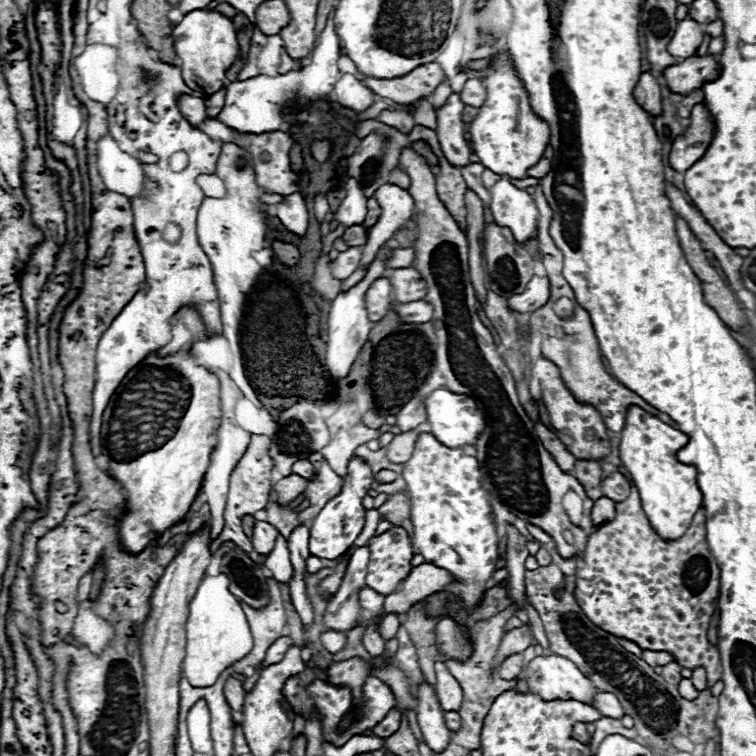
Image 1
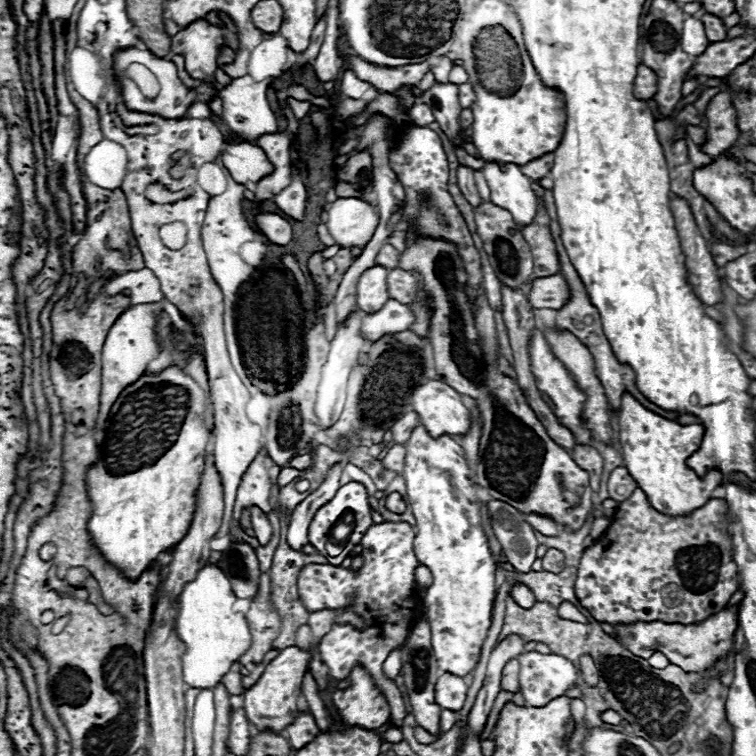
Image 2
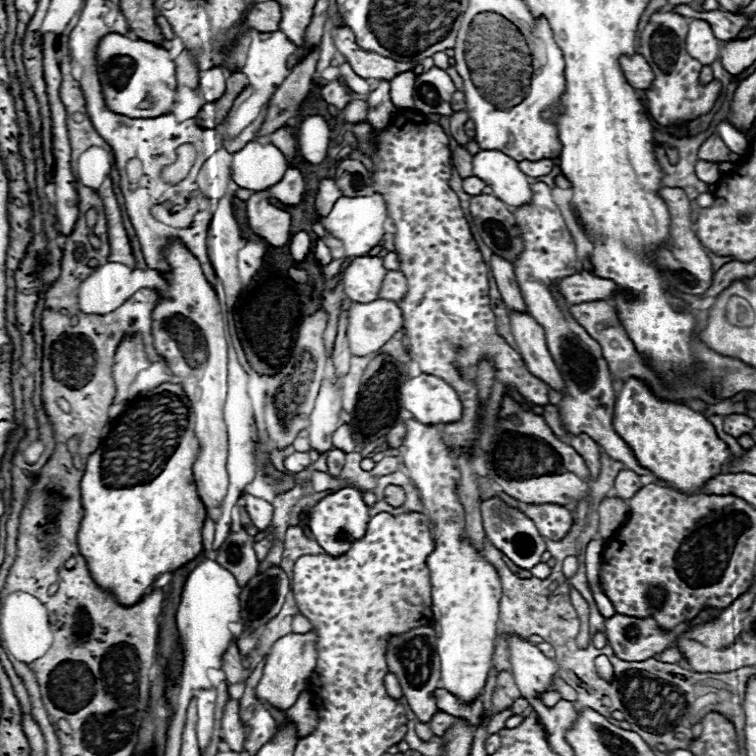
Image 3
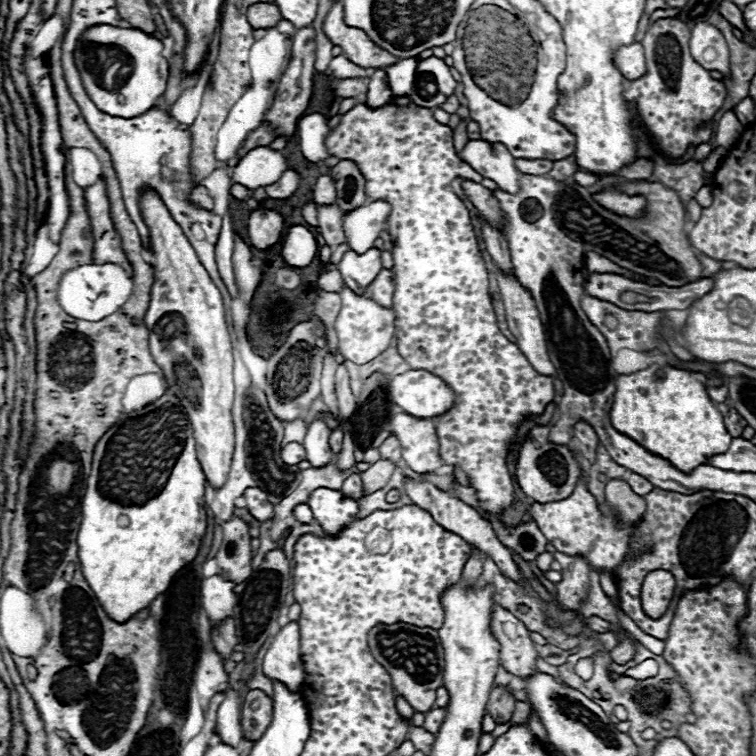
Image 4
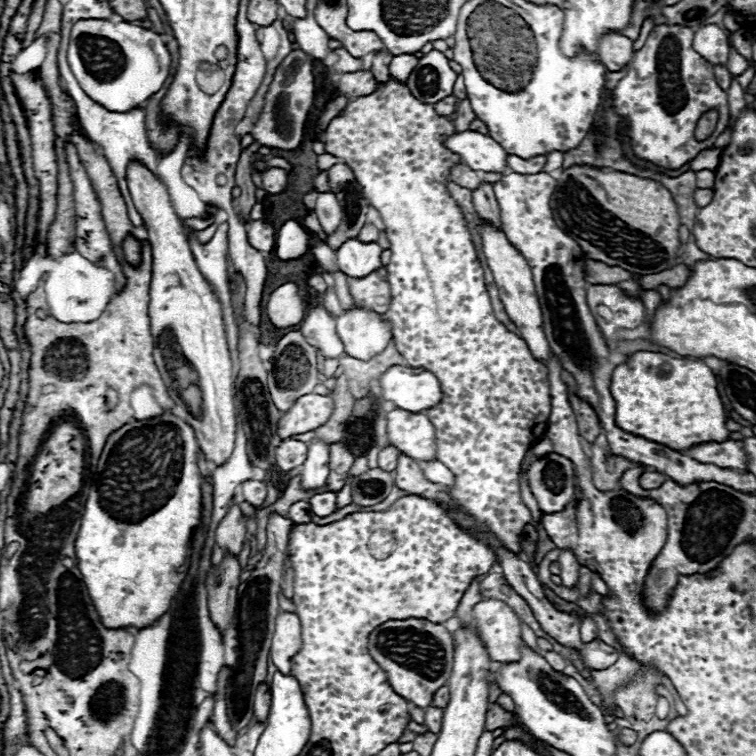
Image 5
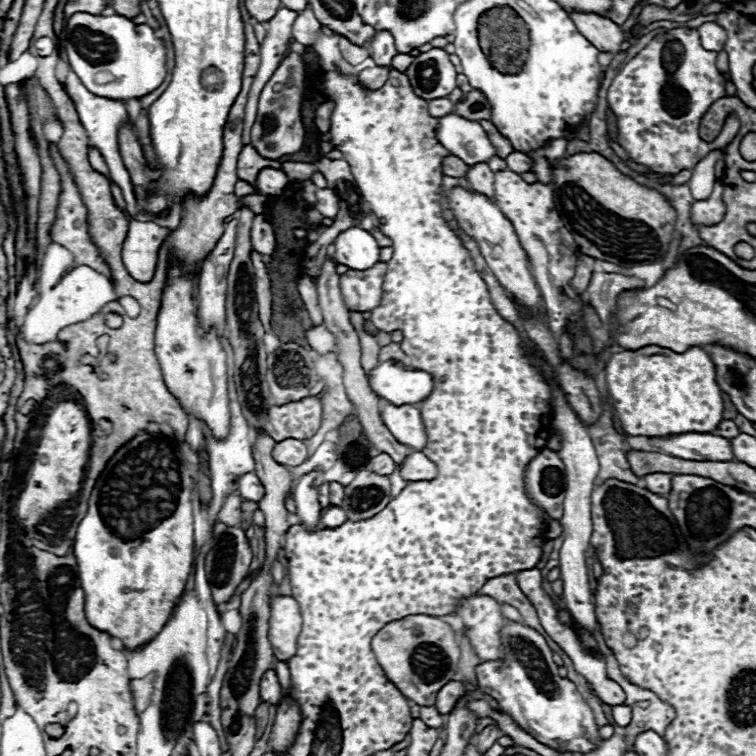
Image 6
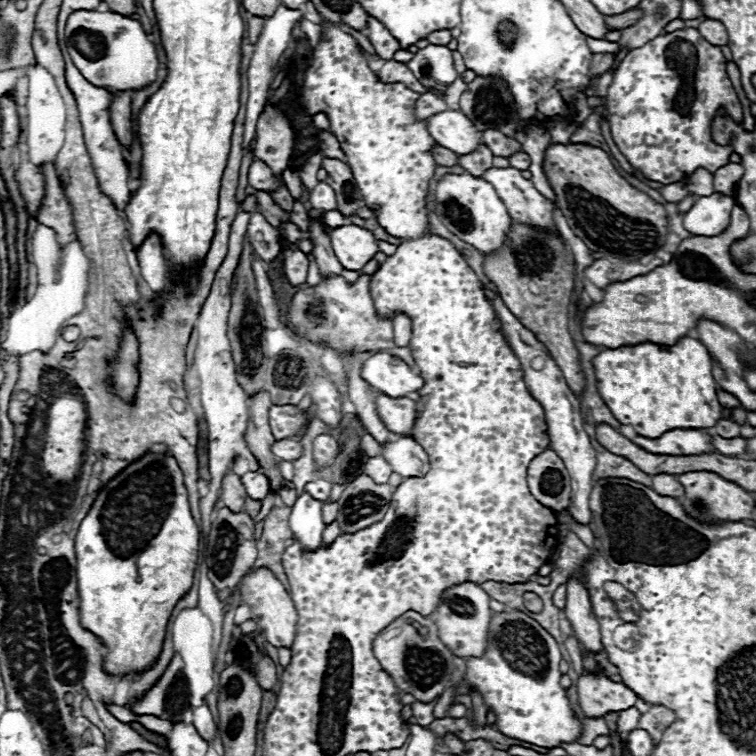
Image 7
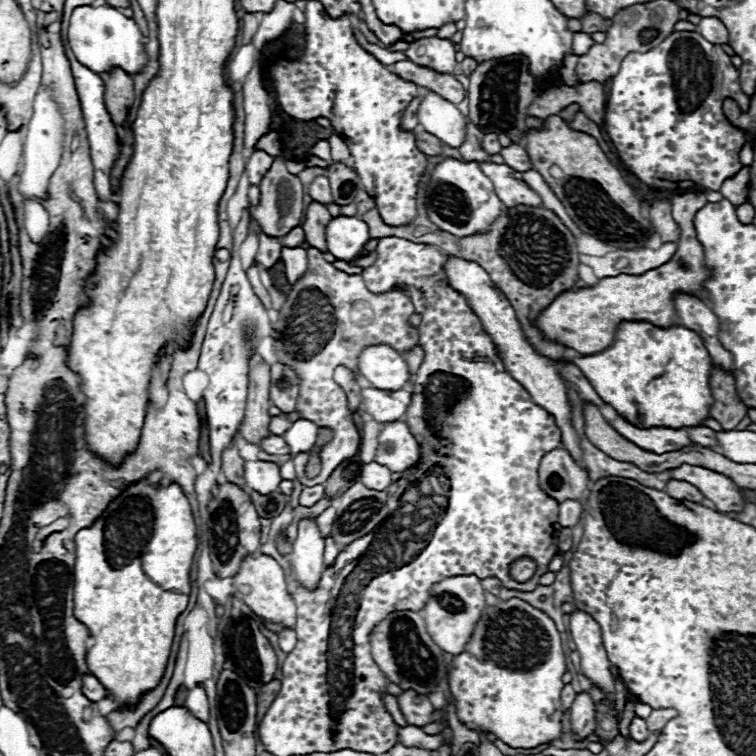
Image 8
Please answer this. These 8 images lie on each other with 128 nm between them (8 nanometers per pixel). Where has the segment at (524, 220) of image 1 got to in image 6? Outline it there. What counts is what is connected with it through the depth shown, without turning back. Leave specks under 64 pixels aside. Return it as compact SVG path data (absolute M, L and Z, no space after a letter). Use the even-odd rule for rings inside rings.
M454 112L438 120L438 142L468 166L488 162L496 154L480 122L466 120Z

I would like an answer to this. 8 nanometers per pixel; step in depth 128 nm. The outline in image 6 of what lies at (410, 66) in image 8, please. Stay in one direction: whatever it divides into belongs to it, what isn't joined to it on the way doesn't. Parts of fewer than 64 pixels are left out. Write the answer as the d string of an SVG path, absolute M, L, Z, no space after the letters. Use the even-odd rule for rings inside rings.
M374 66L374 68L366 68L358 74L360 82L366 86L366 88L380 88L386 84L388 80L388 74L390 74L390 66Z

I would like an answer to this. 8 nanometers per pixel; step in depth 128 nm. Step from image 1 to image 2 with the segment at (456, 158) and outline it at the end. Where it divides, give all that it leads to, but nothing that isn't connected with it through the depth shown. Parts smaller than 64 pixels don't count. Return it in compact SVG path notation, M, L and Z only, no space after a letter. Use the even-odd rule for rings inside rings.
M434 82L428 90L420 92L418 102L428 104L434 112L436 122L448 134L454 144L464 144L460 138L460 104L458 104L458 84Z

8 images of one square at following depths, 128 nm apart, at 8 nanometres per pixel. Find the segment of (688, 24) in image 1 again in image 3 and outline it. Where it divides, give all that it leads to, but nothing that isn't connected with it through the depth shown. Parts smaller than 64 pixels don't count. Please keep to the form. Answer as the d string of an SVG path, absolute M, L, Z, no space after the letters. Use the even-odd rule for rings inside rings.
M692 20L686 36L686 50L692 58L698 58L702 66L712 64L718 58L718 38L706 20Z

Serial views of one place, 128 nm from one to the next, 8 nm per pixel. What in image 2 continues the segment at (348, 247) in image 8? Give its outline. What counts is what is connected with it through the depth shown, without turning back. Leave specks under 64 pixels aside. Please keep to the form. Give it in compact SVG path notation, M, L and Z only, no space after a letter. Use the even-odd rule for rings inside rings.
M380 264L366 268L360 274L356 284L356 302L360 310L376 312L386 304L386 300L390 298L386 288L386 276L388 276L388 270Z

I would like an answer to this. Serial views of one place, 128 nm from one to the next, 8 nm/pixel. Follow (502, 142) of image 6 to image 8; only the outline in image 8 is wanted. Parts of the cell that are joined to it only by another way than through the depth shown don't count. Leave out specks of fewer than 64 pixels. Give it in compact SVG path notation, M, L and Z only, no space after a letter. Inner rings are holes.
M486 134L486 136L482 138L482 150L486 150L490 156L492 156L492 154L500 154L502 146L500 146L500 142L498 142L498 136L496 136L496 134Z

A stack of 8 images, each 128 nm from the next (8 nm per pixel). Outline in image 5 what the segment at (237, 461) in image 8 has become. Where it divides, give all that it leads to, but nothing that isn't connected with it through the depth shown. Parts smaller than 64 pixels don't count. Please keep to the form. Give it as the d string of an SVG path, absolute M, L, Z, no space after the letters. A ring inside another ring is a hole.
M230 504L226 516L222 518L222 522L216 528L216 542L230 554L240 554L244 540L248 538L246 532L246 518L240 512L238 504Z

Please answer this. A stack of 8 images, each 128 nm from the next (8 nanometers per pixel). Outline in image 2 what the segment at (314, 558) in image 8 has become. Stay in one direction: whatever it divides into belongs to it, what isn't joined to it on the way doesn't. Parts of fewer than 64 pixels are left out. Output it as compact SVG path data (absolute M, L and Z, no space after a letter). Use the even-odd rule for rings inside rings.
M362 312L350 314L346 326L338 328L336 338L330 342L328 362L322 366L322 378L320 378L320 384L318 384L318 398L316 398L316 406L314 406L314 412L318 414L318 426L322 430L330 428L340 418L344 402L346 402L346 382L348 382L348 376L350 376L354 364L358 362L358 358L362 354L362 348L366 344L366 340L360 338L360 334L358 334L360 332L360 318L362 318Z

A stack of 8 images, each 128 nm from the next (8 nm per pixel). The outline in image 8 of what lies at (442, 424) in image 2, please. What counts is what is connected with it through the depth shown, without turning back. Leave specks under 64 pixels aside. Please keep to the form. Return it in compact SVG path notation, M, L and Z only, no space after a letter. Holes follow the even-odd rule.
M388 344L366 346L358 356L358 368L360 374L380 390L400 390L406 380L410 380L406 360Z

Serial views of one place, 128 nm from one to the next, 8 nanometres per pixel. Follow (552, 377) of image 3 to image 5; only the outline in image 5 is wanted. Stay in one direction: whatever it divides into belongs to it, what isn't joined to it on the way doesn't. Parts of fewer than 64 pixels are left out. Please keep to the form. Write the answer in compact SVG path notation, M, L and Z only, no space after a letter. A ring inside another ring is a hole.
M480 222L480 230L482 230L482 252L486 256L486 264L490 266L492 274L494 274L494 282L500 290L500 300L510 316L510 320L518 326L522 338L526 340L528 348L532 350L534 358L546 362L550 348L548 348L548 340L544 336L544 328L542 328L542 310L540 310L540 302L534 290L534 282L532 282L532 272L526 264L526 260L522 258L522 254L512 246L512 242L506 238L506 234L488 224L488 222Z

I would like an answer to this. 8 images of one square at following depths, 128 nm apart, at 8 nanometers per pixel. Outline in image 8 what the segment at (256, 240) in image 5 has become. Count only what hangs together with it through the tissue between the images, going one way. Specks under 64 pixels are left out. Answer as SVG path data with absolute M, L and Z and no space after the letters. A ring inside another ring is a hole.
M254 224L254 230L260 232L260 244L258 244L256 262L268 270L268 268L272 268L272 266L280 260L282 242L280 242L280 238L270 238L270 236L266 236L256 224Z

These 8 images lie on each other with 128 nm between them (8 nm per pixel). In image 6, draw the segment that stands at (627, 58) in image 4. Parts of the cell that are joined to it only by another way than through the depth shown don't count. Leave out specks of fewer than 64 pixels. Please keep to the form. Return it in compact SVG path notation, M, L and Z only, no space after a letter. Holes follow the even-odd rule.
M572 12L570 14L576 28L588 42L592 42L602 52L620 52L620 44L624 42L624 34L616 22L610 18L590 14L590 12Z

